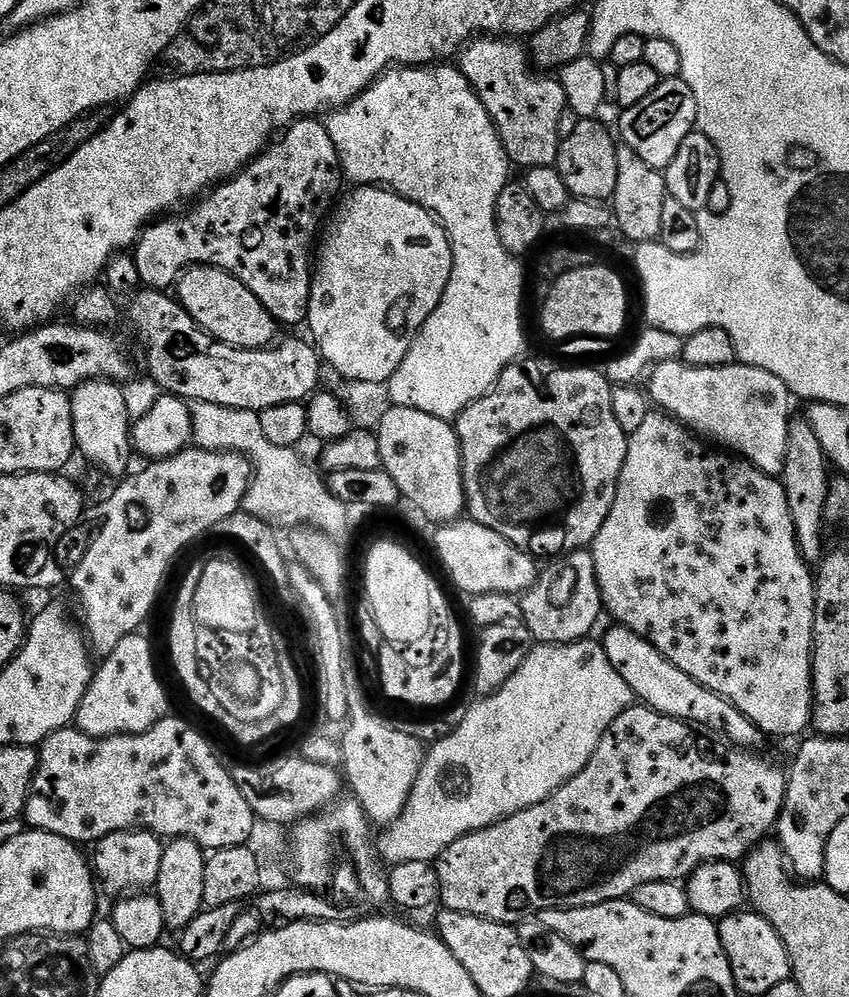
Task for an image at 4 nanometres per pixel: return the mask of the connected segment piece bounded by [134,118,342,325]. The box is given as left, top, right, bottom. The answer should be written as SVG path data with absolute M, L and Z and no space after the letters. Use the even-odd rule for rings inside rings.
M301 118L283 129L281 136L284 137L269 143L244 171L217 184L192 206L197 208L189 207L184 210L189 212L181 211L157 219L140 233L140 239L134 245L134 255L138 278L145 289L167 293L187 268L201 264L238 278L238 282L242 282L242 286L246 286L246 290L250 290L281 325L303 325L307 321L314 271L314 245L326 217L333 211L341 195L342 173L338 150L334 142L330 142L327 123L316 118Z

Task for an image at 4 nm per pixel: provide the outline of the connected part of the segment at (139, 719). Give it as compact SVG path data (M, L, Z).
M133 634L122 638L111 654L99 661L86 694L82 694L74 724L87 736L133 736L150 730L169 712L168 692L156 673L152 644L144 634Z

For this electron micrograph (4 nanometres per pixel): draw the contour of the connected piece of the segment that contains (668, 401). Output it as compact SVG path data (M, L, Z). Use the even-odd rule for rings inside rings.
M679 358L657 363L647 377L646 391L659 411L671 416L673 420L679 420L697 437L721 444L724 447L721 449L749 460L753 466L765 472L767 476L783 477L788 421L794 416L792 412L794 400L788 387L782 382L782 378L774 378L770 370L758 370L754 366L739 362L717 368L699 368L685 364L683 359Z

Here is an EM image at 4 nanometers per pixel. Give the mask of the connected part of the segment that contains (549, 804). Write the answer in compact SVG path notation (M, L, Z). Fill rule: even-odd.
M633 706L628 708L602 734L602 742L598 742L598 750L586 762L586 766L568 784L562 785L550 798L538 802L538 806L530 806L518 814L508 816L496 824L486 826L477 832L466 834L458 838L434 863L438 874L440 887L439 903L449 912L470 914L483 920L493 920L499 924L519 925L529 919L533 914L539 914L551 908L577 908L578 906L598 906L602 902L622 900L631 897L638 886L646 886L646 882L662 882L663 880L683 881L692 875L698 866L709 864L715 860L729 862L743 861L757 845L769 839L770 833L775 829L776 819L784 805L784 792L788 789L785 769L780 769L772 760L763 760L756 756L755 751L745 750L735 746L724 748L711 748L703 744L694 731L693 725L684 724L681 720L666 718L666 714L658 714L653 708Z

